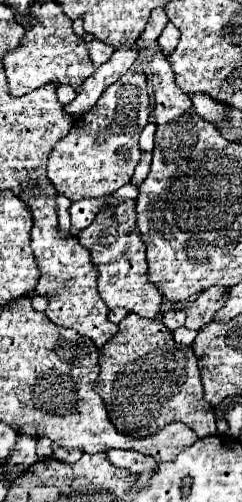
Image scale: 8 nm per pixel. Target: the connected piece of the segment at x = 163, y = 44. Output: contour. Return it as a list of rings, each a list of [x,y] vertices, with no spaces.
[[[168,22],[168,26],[164,28],[164,32],[160,34],[160,38],[158,38],[158,46],[160,46],[160,52],[166,56],[166,58],[170,58],[170,54],[176,50],[176,44],[178,44],[178,38],[180,38],[180,34],[178,34],[178,30]]]

